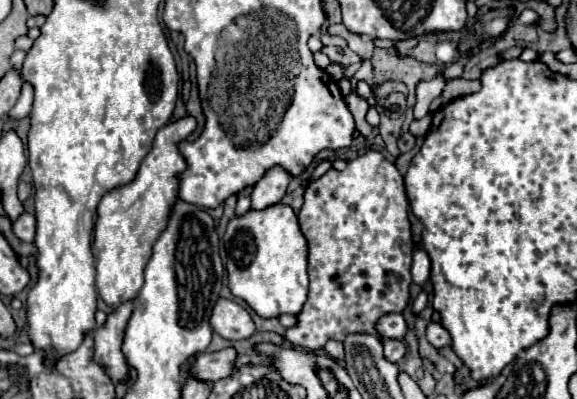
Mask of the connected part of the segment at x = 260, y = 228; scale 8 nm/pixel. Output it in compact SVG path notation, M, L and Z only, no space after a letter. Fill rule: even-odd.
M276 203L266 207L264 211L248 211L246 215L234 215L222 237L226 249L226 273L228 273L228 287L232 295L244 299L260 317L276 317L278 313L296 315L308 295L308 241L300 231L298 217L290 205Z

